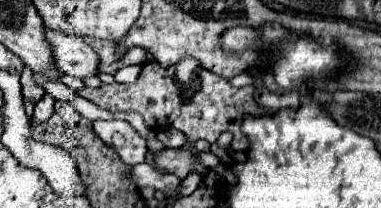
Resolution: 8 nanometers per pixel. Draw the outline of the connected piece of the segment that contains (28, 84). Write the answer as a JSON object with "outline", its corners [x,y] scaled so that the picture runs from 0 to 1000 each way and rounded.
{"outline":[[[63,322],[63,351],[58,351],[58,466],[63,466],[63,524],[68,524],[68,553],[84,572],[84,534],[89,534],[89,505],[110,476],[115,457],[115,428],[84,380],[84,332]]]}

